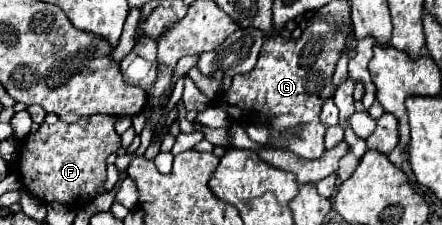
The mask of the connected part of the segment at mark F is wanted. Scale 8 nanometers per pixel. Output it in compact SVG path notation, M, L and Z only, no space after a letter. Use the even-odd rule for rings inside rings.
M81 117L75 123L43 123L35 133L29 133L19 149L21 183L43 203L63 203L81 207L97 197L107 179L107 157L117 151L119 135L113 127L115 117Z

